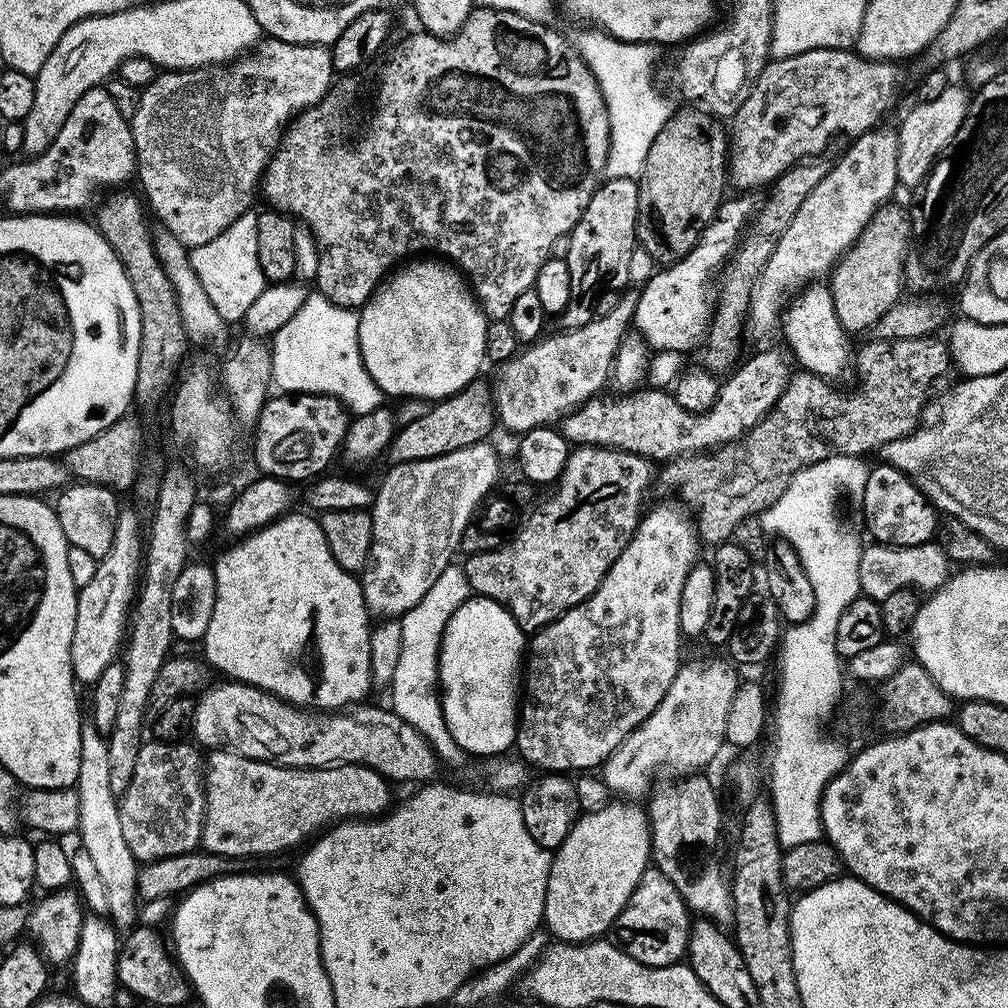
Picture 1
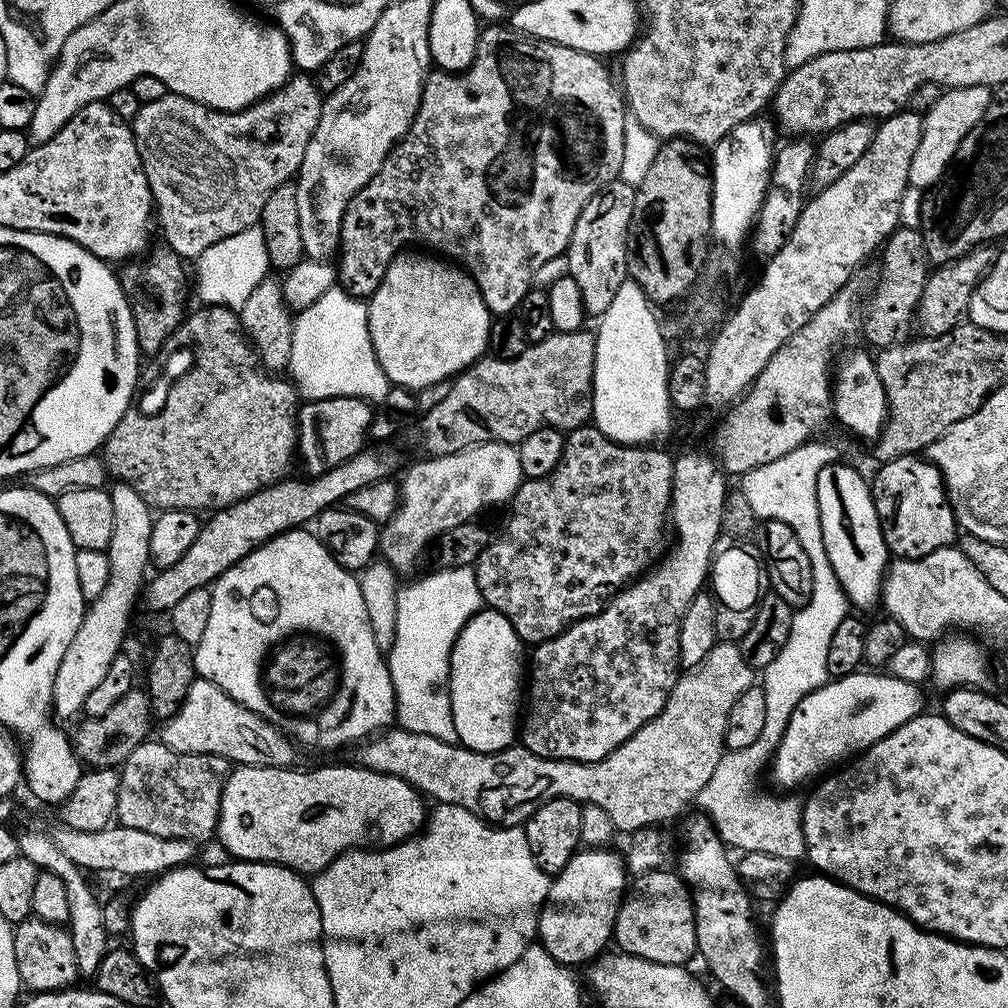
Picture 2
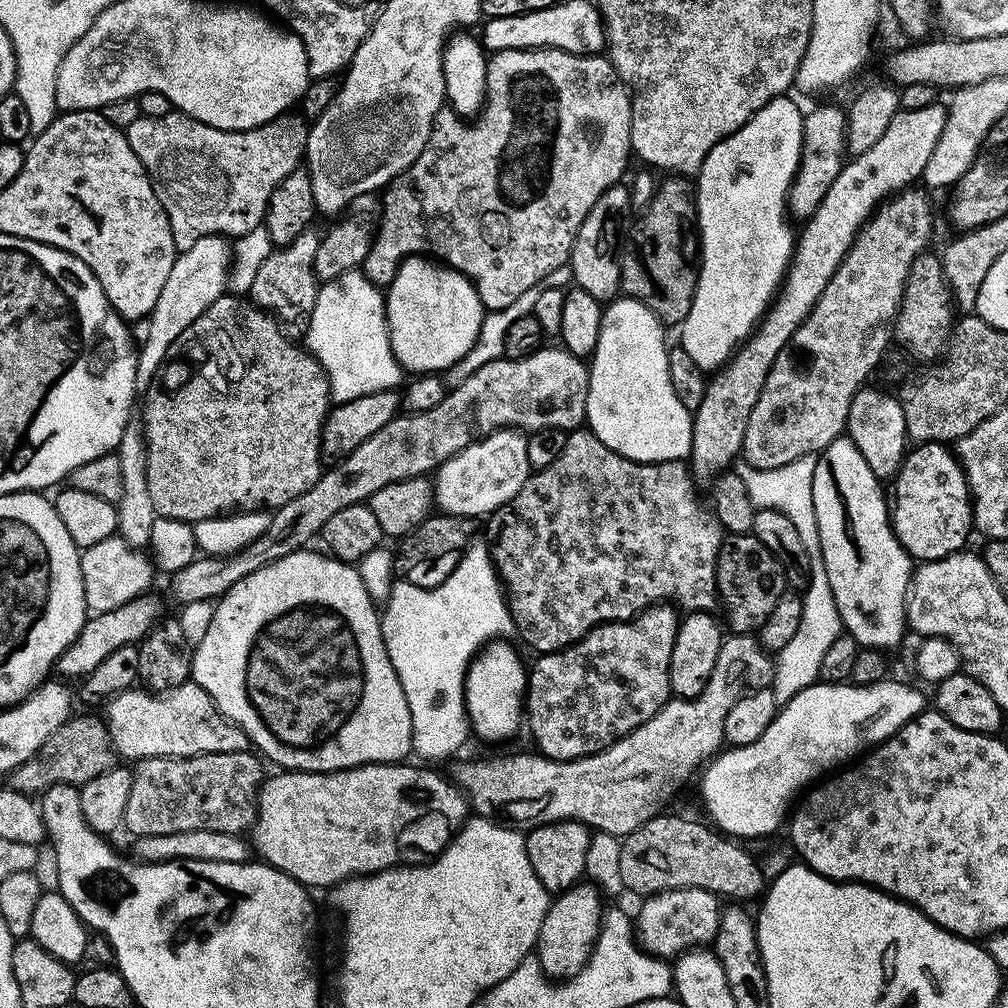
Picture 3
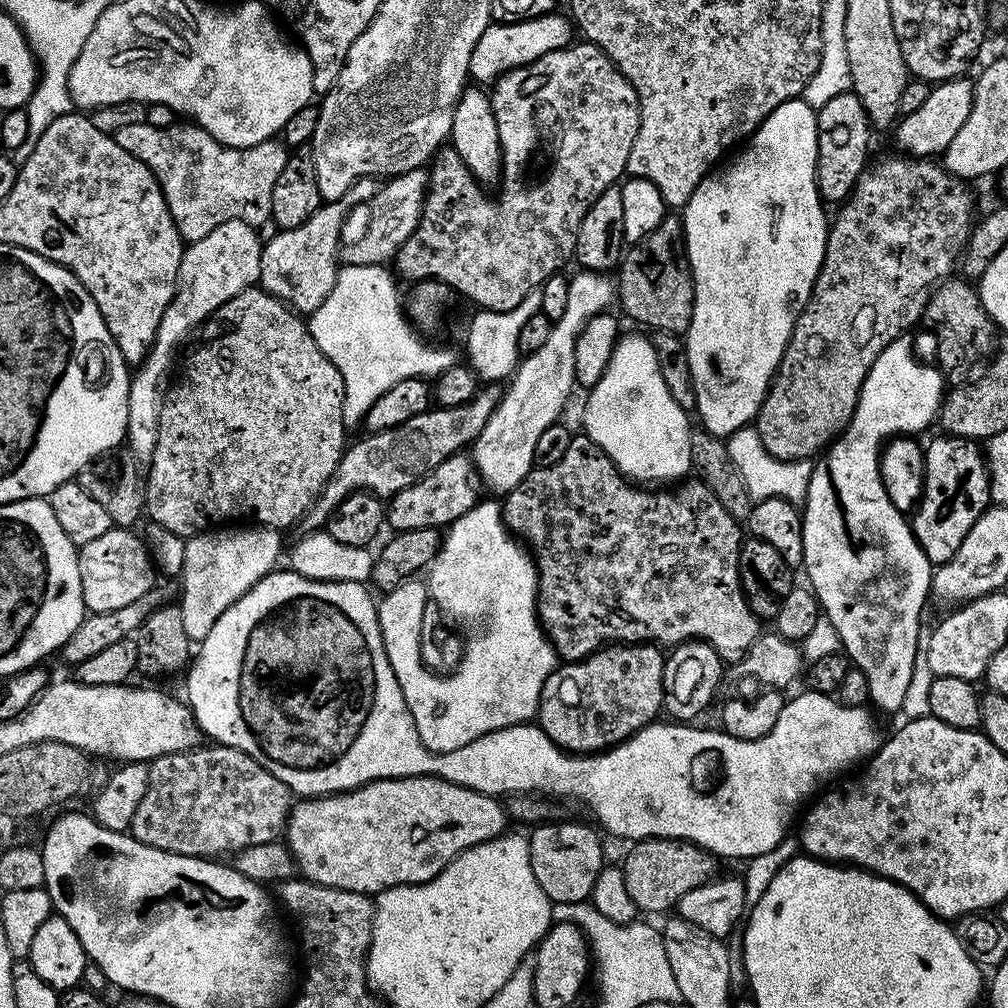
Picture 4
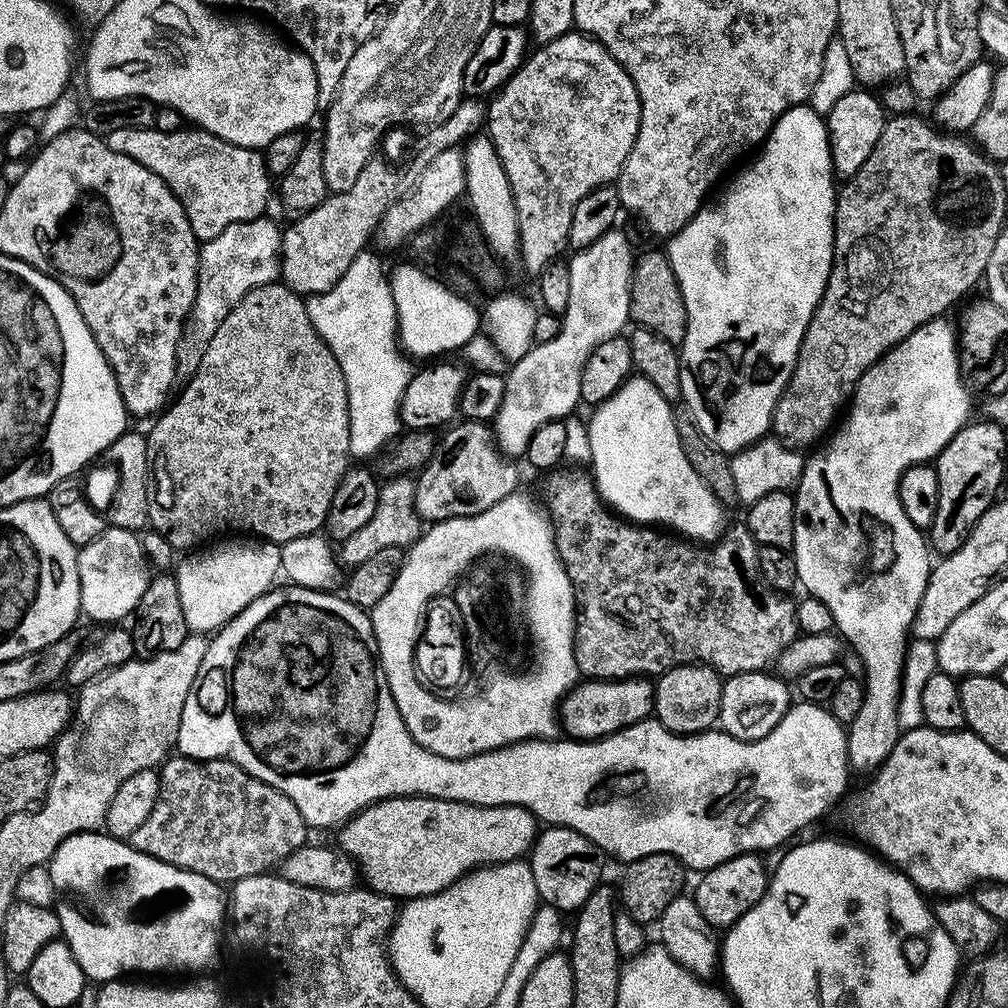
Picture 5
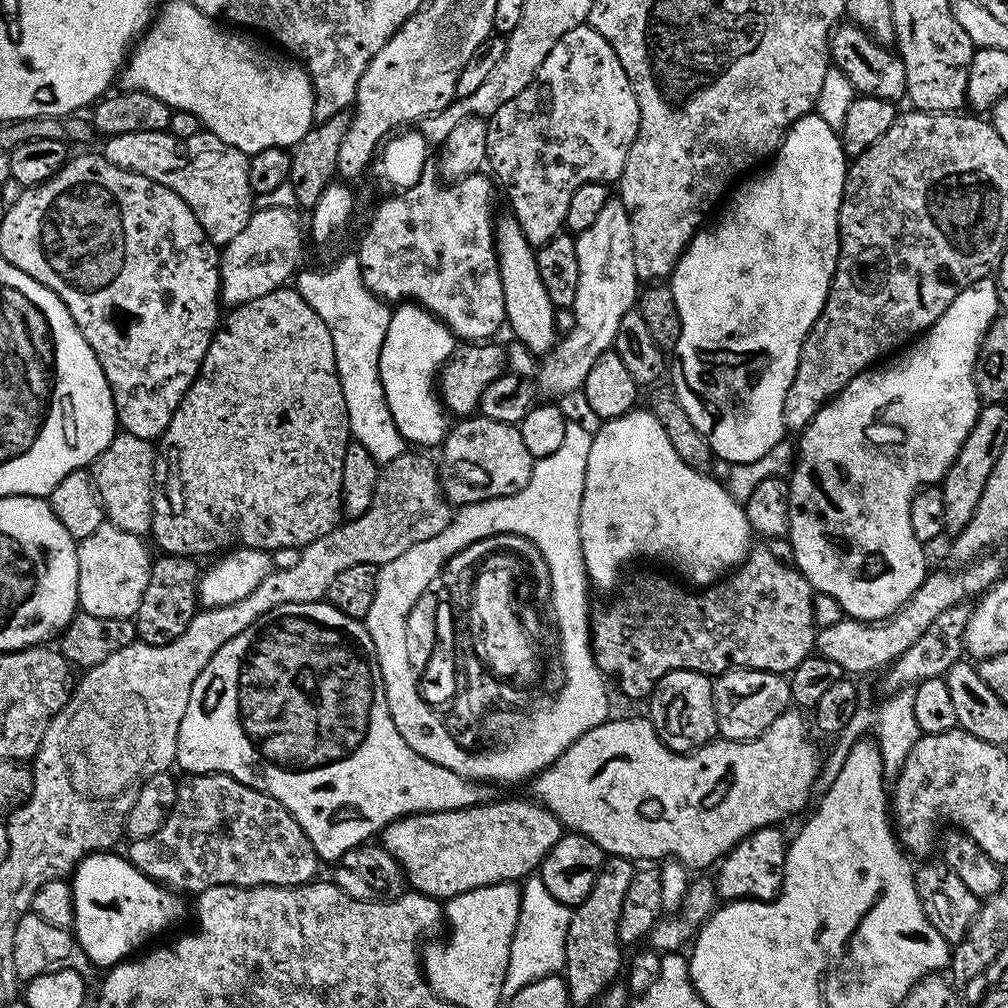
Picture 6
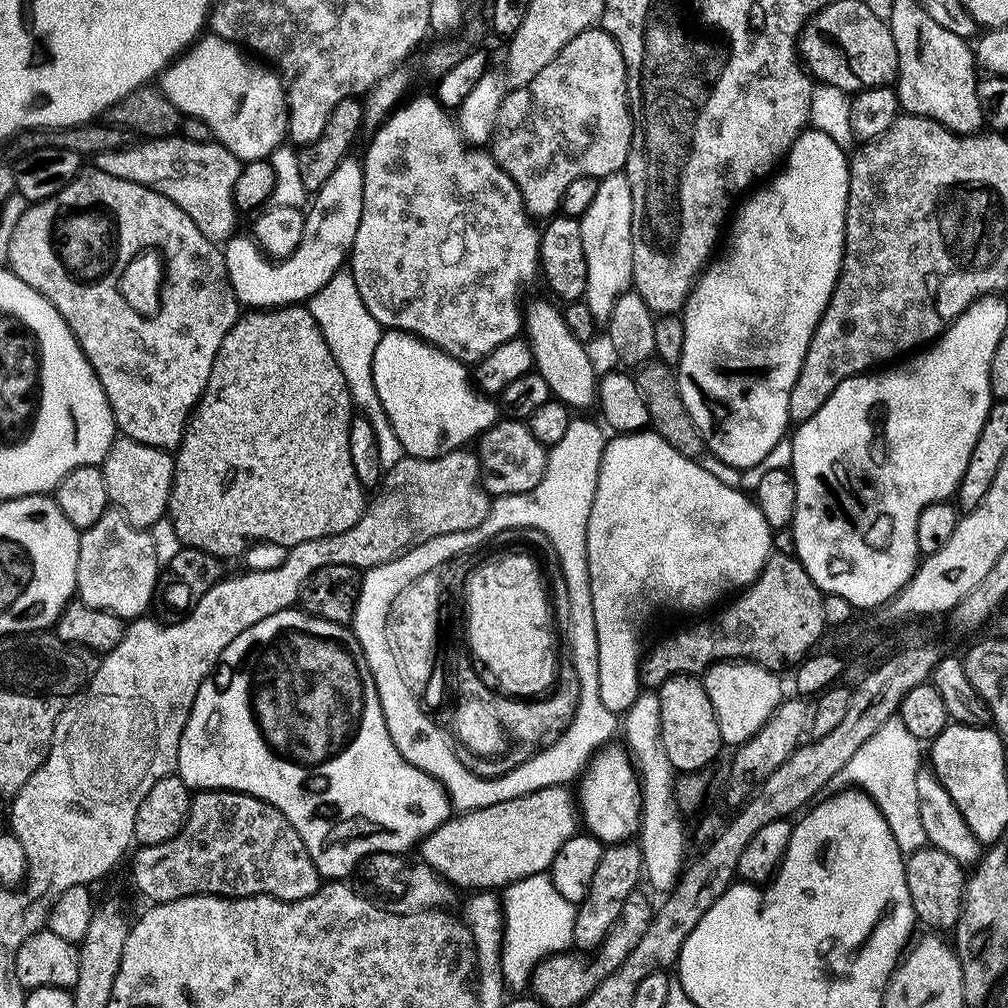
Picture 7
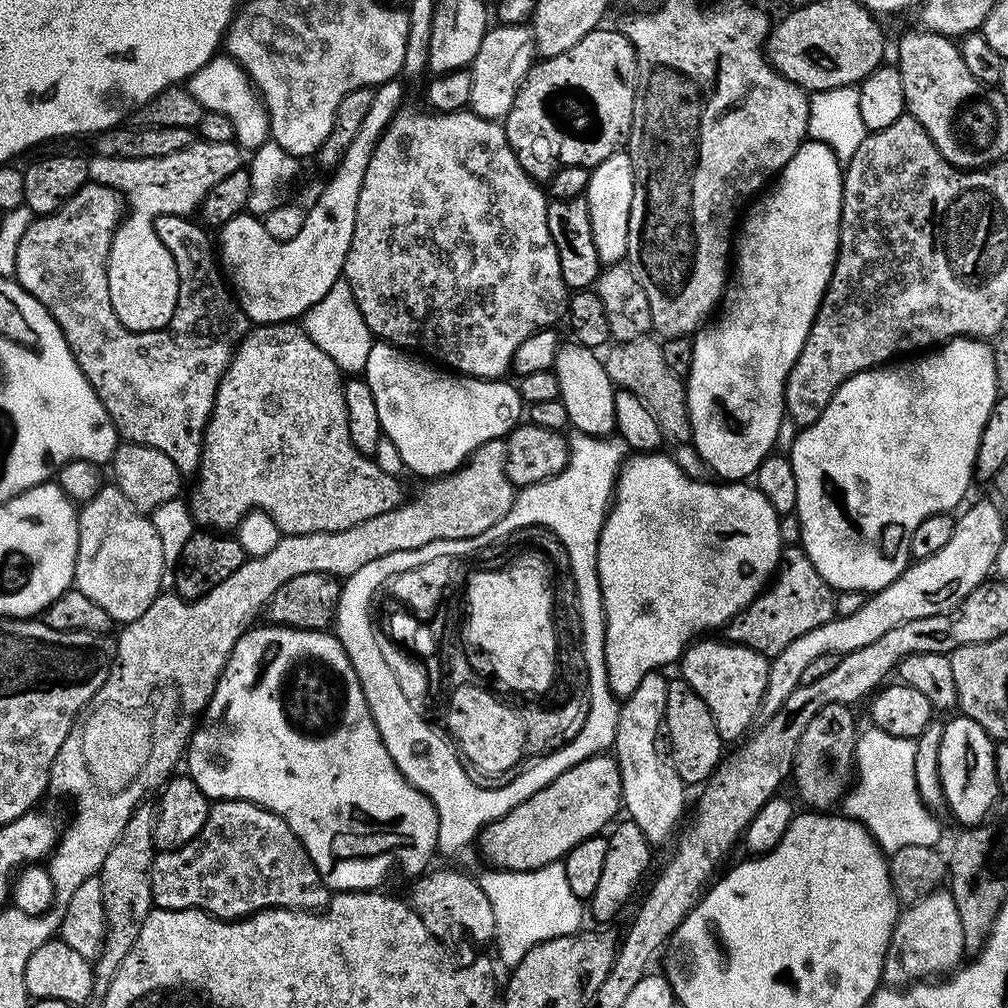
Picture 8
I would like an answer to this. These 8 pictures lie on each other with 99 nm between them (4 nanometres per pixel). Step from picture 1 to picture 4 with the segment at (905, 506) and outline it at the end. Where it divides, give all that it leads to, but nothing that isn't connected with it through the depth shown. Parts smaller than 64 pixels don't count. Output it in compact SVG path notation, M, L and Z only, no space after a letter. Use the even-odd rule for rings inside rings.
M940 434L937 440L927 441L924 449L924 493L920 503L916 505L910 516L912 533L922 546L926 558L934 566L950 562L954 554L958 554L958 546L962 546L962 538L970 534L970 526L978 522L978 518L990 506L992 498L992 481L988 474L985 453L981 445L974 440L961 436Z

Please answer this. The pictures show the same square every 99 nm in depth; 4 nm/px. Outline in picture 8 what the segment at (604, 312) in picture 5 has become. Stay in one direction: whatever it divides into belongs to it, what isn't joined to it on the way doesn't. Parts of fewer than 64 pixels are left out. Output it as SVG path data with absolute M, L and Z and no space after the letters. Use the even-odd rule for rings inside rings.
M618 150L610 154L610 158L606 158L589 171L586 199L590 230L601 265L621 263L628 255L630 206L634 202L634 166L627 151Z

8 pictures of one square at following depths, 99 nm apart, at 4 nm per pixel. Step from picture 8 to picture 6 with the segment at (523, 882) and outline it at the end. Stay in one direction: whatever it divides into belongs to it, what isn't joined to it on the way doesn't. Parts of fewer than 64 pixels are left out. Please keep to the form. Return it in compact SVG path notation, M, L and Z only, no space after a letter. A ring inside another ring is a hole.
M532 878L523 885L520 893L520 921L510 942L510 962L506 966L506 978L502 982L501 1001L506 1002L518 994L522 986L538 978L557 975L563 969L566 930L570 926L571 917L572 908L558 902L541 880Z

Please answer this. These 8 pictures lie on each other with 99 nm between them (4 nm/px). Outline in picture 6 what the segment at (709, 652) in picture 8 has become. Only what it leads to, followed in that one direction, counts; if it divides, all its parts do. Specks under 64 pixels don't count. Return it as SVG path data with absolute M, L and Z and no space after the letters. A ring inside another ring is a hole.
M731 668L715 677L714 706L718 733L725 740L758 740L783 712L789 711L792 695L787 679L779 672Z

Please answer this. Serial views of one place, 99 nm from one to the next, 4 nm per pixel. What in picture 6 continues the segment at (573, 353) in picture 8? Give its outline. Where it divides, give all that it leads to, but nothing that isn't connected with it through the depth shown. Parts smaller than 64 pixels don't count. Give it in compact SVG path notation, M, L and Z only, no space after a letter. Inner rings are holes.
M511 211L497 215L494 220L496 233L496 261L498 274L502 278L502 298L506 302L504 315L507 327L512 327L512 336L521 340L533 354L547 354L552 351L558 340L554 326L554 314L557 308L550 302L550 294L546 294L546 285L538 275L536 248L522 234L522 226L518 226L518 218Z

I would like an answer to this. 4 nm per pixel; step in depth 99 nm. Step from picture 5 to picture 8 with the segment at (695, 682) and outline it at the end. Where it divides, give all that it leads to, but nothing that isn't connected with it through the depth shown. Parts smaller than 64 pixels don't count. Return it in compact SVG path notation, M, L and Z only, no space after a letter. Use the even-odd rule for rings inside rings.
M682 678L669 679L664 730L668 733L668 745L672 747L672 761L674 770L678 770L678 778L682 778L686 786L703 785L720 767L726 744L720 739L710 706L706 706L706 702L702 702L702 698Z

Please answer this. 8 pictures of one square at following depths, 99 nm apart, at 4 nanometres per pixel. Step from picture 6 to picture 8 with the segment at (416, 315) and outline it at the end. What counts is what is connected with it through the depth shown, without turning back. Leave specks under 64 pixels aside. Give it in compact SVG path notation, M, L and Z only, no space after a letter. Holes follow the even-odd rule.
M373 342L362 378L374 393L381 433L387 440L394 442L400 455L400 464L424 476L423 478L435 478L455 472L474 450L478 450L478 446L507 437L508 433L521 423L522 401L519 387L515 383L507 384L507 379L478 380L474 376L453 374L423 362L428 363L394 344Z

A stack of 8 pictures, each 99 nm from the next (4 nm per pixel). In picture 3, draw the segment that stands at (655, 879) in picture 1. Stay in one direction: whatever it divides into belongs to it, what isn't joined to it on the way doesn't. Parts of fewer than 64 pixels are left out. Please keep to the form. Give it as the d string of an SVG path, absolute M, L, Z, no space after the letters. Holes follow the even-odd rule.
M679 888L649 896L641 904L644 905L640 913L634 916L634 936L652 956L675 958L690 948L708 946L715 941L722 911L722 900L716 893L701 888Z

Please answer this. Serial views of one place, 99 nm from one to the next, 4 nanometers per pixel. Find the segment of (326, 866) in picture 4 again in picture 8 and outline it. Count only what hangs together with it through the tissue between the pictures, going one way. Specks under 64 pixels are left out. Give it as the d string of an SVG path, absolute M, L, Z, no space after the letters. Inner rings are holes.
M615 755L591 756L586 758L586 762L578 762L578 766L570 766L566 774L558 774L558 778L550 782L550 786L542 786L538 794L530 794L526 802L502 814L502 818L487 824L478 837L478 845L480 844L481 854L492 863L489 865L493 869L506 872L536 872L540 868L545 868L547 864L563 861L565 854L574 850L578 842L601 835L617 819L616 811L621 811L621 808L622 778Z

